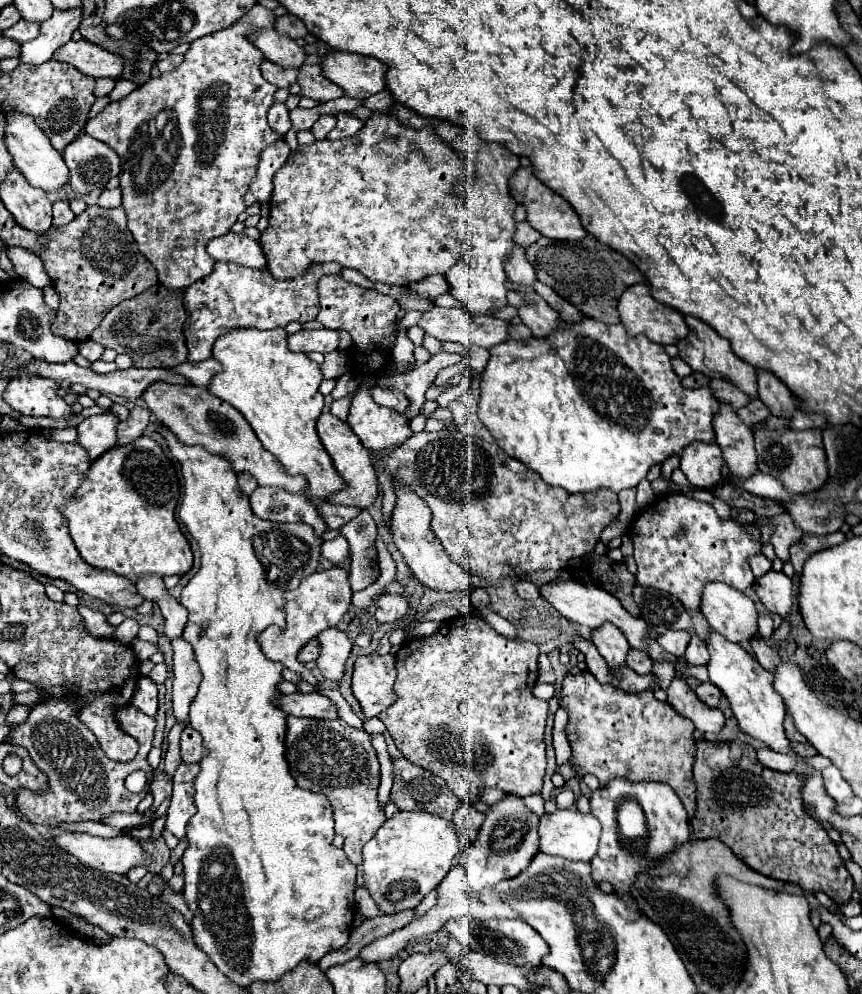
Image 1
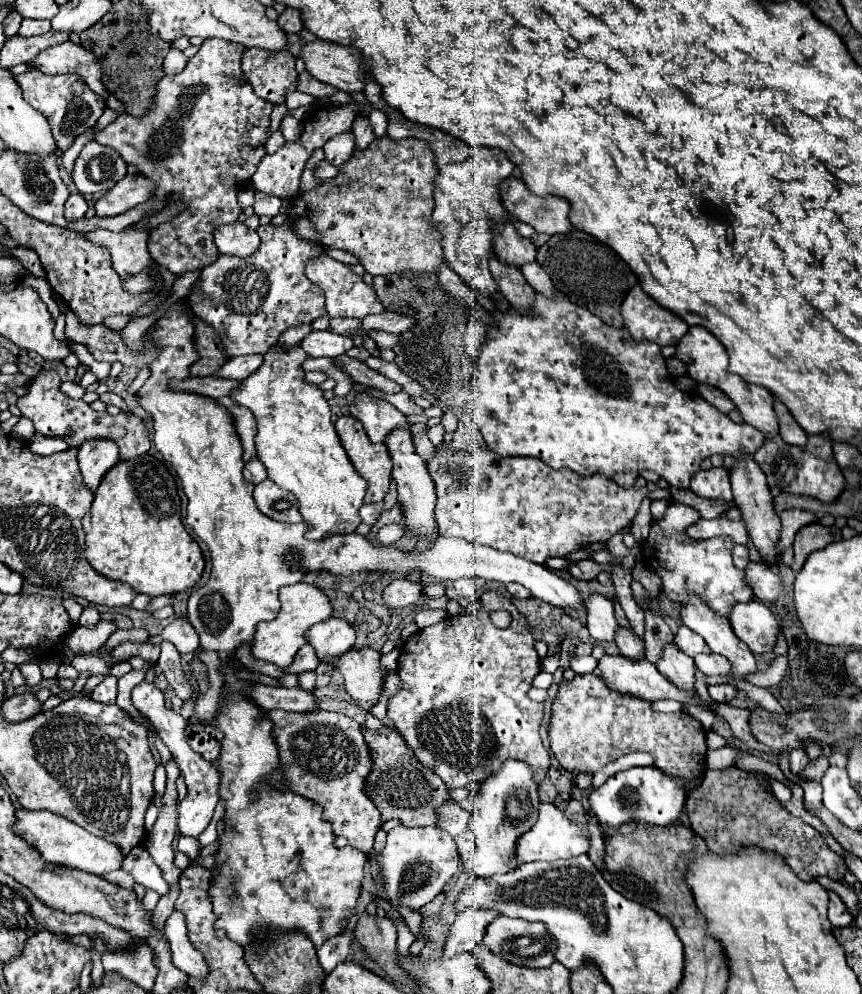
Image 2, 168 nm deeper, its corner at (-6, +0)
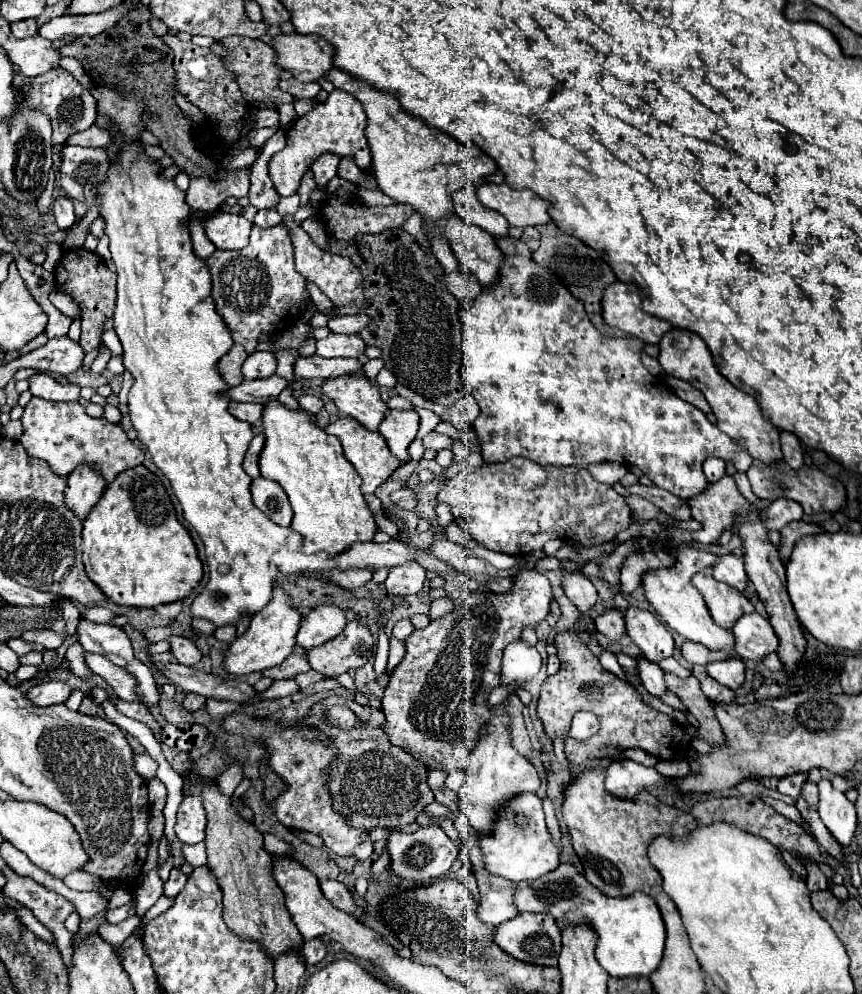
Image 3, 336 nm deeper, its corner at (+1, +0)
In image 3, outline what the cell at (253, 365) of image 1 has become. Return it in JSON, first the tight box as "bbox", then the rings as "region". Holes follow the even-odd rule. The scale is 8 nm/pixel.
{"bbox":[259,400,377,556],"region":[[[279,400],[263,404],[261,428],[265,436],[259,460],[261,476],[275,480],[285,490],[293,508],[291,528],[303,536],[303,552],[327,552],[335,556],[351,542],[371,540],[377,530],[373,512],[359,490],[361,476],[345,460],[339,440],[319,428],[311,412],[303,408],[291,410]]]}

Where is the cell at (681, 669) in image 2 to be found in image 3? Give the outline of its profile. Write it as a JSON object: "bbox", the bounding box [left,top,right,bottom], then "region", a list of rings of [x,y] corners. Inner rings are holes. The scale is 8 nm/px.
{"bbox":[625,606,675,664],"region":[[[629,606],[625,614],[627,636],[641,648],[649,662],[659,664],[661,660],[673,656],[675,644],[673,636],[663,622],[659,622],[649,610]]]}

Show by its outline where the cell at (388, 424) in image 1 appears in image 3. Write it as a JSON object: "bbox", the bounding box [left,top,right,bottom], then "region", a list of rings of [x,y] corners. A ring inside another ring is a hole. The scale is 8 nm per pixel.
{"bbox":[323,376,389,430],"region":[[[365,376],[331,378],[323,384],[323,394],[335,402],[339,412],[355,418],[367,430],[377,430],[389,412],[377,386],[373,386]]]}

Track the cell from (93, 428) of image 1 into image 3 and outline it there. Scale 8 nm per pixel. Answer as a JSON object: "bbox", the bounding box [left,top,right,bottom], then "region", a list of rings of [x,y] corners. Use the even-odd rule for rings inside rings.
{"bbox":[65,464,105,520],"region":[[[81,464],[69,474],[69,482],[65,488],[65,504],[83,520],[89,510],[97,504],[105,490],[105,480],[101,480],[101,472],[97,468],[89,468],[89,464]]]}

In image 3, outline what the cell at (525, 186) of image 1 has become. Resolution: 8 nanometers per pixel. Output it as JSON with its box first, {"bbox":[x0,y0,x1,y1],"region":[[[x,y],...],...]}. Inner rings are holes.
{"bbox":[477,184,551,226],"region":[[[481,184],[477,198],[483,206],[499,212],[511,226],[543,226],[551,222],[549,202],[541,200],[531,190],[513,190],[507,184]]]}

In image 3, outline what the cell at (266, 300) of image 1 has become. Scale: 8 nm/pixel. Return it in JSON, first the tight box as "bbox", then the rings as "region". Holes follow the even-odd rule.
{"bbox":[205,224,307,354],"region":[[[277,224],[271,228],[259,228],[253,226],[251,230],[251,240],[243,250],[217,250],[211,258],[205,260],[205,264],[211,270],[211,280],[213,280],[213,290],[211,296],[217,304],[217,314],[225,320],[229,326],[233,340],[245,348],[245,352],[253,354],[259,344],[259,336],[263,334],[279,334],[285,328],[291,328],[299,318],[301,318],[301,306],[307,304],[307,288],[305,288],[305,278],[297,274],[295,264],[293,264],[293,242],[289,240],[289,228],[285,224]]]}

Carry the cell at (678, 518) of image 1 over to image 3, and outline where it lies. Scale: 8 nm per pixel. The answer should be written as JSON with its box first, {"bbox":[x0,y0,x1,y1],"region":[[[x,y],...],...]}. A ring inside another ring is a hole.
{"bbox":[691,566,753,630],"region":[[[711,566],[709,568],[703,568],[701,572],[697,572],[691,578],[691,584],[703,594],[713,620],[721,628],[731,630],[733,624],[735,624],[735,620],[739,620],[737,616],[743,616],[747,612],[753,612],[751,602],[741,592],[733,590],[725,582],[713,580]]]}

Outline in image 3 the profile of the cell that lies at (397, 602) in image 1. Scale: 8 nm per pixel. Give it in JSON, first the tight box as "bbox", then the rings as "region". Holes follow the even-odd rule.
{"bbox":[385,562,425,596],"region":[[[409,562],[389,570],[385,590],[391,596],[411,596],[423,588],[423,582],[425,582],[425,568],[421,568],[417,562]]]}

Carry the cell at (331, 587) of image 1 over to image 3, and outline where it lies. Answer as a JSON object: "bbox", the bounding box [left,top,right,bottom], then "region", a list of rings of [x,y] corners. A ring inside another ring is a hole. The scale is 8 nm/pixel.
{"bbox":[225,588,303,674],"region":[[[273,588],[273,600],[251,618],[247,632],[229,646],[225,656],[225,670],[231,674],[251,674],[281,664],[295,648],[295,634],[301,622],[303,614],[293,606],[291,596],[281,588]]]}

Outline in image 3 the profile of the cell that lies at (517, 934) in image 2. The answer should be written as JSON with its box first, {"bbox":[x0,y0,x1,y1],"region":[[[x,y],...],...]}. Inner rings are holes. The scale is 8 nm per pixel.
{"bbox":[495,912,561,966],"region":[[[525,912],[525,914],[517,914],[509,922],[501,922],[495,928],[495,944],[503,952],[507,952],[509,956],[513,956],[521,962],[539,964],[539,966],[557,966],[557,958],[561,952],[561,932],[551,916]]]}

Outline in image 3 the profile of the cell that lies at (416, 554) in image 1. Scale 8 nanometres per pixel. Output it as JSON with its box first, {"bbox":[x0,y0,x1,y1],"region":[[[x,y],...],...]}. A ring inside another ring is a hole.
{"bbox":[379,410,419,462],"region":[[[389,410],[385,420],[379,424],[379,434],[387,440],[387,446],[393,456],[397,456],[401,462],[411,462],[411,456],[407,452],[409,444],[413,442],[419,428],[419,416],[415,410]]]}

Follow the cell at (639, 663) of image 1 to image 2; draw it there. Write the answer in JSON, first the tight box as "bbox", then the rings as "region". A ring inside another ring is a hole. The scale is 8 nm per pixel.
{"bbox":[616,628,644,658],"region":[[[616,628],[616,646],[626,658],[644,658],[644,642],[630,628]]]}

